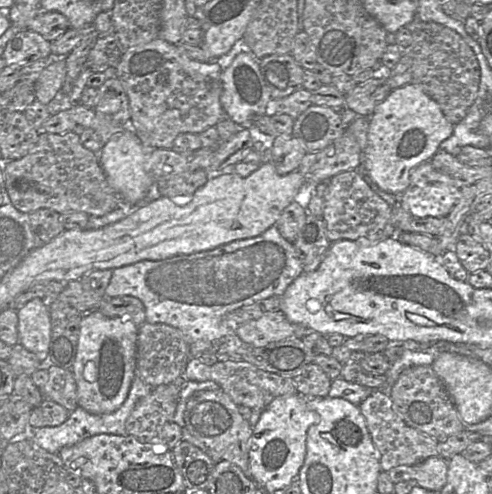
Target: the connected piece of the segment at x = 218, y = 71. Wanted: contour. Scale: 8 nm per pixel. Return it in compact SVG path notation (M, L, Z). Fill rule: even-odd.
M161 38L129 48L116 68L116 77L121 81L128 95L131 111L130 126L142 144L147 148L172 149L174 140L179 134L200 134L209 127L216 126L224 112L220 103L222 72L223 69L216 61L203 63L192 60L178 45Z

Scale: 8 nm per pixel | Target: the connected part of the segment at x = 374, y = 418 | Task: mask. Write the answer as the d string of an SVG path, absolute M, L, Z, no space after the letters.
M387 391L373 392L359 405L371 439L379 451L381 470L388 472L401 465L416 465L432 456L439 456L438 441L413 427L408 426L397 414L394 404Z

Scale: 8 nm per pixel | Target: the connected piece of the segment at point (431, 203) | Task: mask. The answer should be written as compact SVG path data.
M427 161L412 170L409 186L400 194L399 202L414 217L445 218L458 201L459 190L448 175Z

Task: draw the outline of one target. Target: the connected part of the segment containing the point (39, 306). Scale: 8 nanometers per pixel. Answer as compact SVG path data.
M32 299L18 310L18 333L19 344L45 363L51 339L51 320L45 300Z

